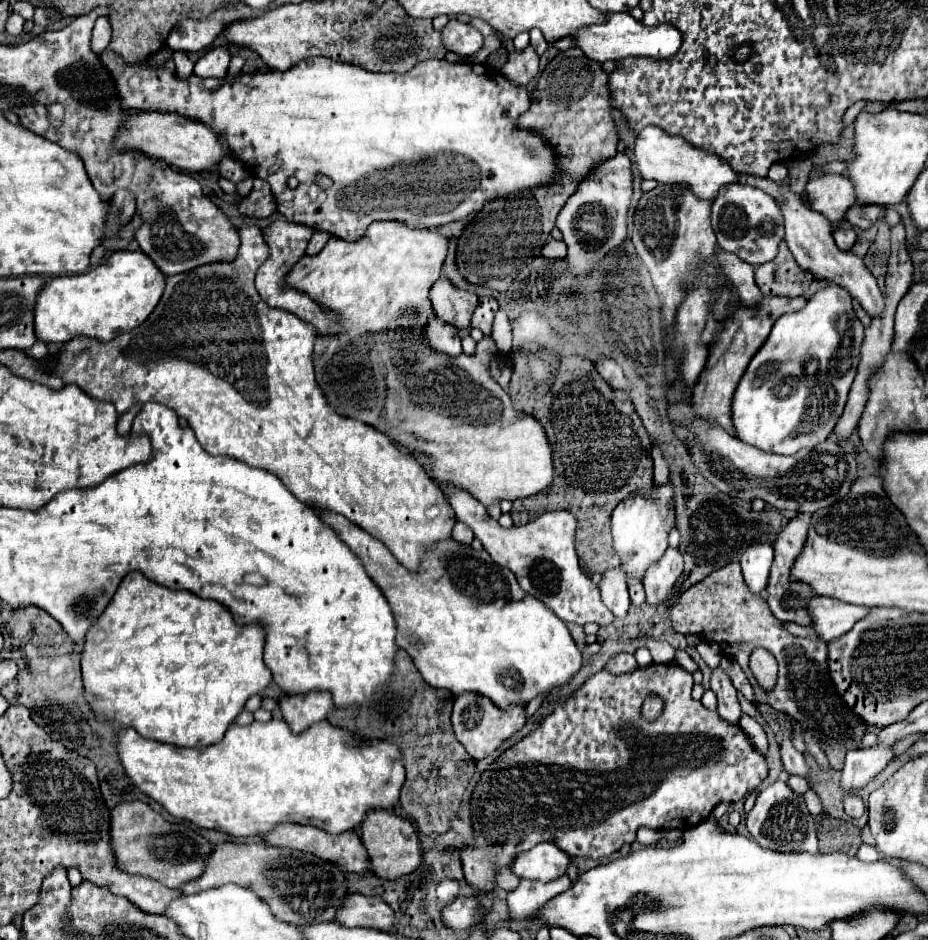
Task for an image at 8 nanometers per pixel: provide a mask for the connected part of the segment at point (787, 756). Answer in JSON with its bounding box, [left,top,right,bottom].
[780,739,808,777]

